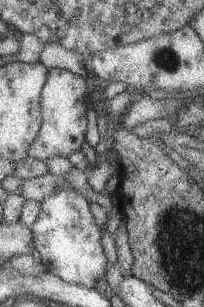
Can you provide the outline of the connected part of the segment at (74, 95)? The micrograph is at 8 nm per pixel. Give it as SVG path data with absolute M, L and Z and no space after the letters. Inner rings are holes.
M49 69L45 84L39 91L38 105L41 124L37 129L37 135L27 147L27 158L39 161L54 155L67 158L68 155L79 152L86 133L86 111L89 97L90 83L88 80L65 69Z

